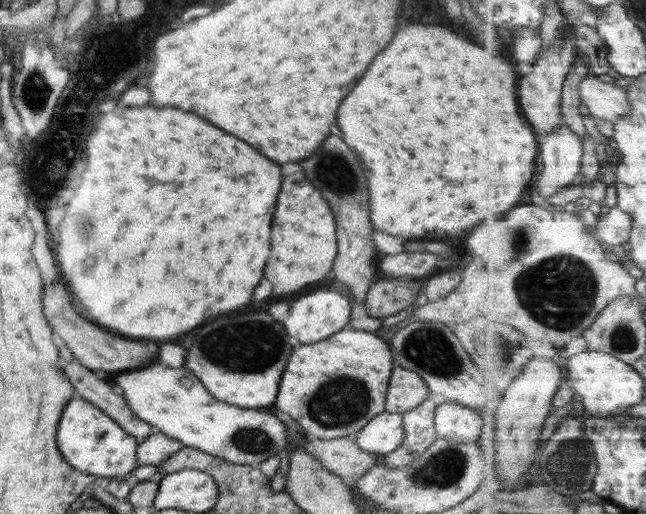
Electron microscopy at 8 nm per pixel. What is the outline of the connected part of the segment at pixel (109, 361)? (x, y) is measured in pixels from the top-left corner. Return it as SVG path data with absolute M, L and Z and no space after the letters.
M60 280L54 281L51 285L43 284L43 313L54 334L59 335L65 342L65 346L70 348L76 361L91 371L104 370L106 373L138 369L154 362L155 355L148 351L146 346L132 342L130 338L116 336L116 333L84 320L82 314L74 311L71 303L73 302L72 292L66 292L66 288L68 287Z

